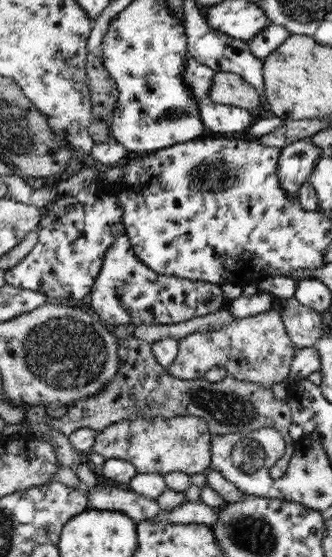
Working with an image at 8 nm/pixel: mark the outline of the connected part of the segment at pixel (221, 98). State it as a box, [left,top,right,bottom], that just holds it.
[208,72,261,110]

